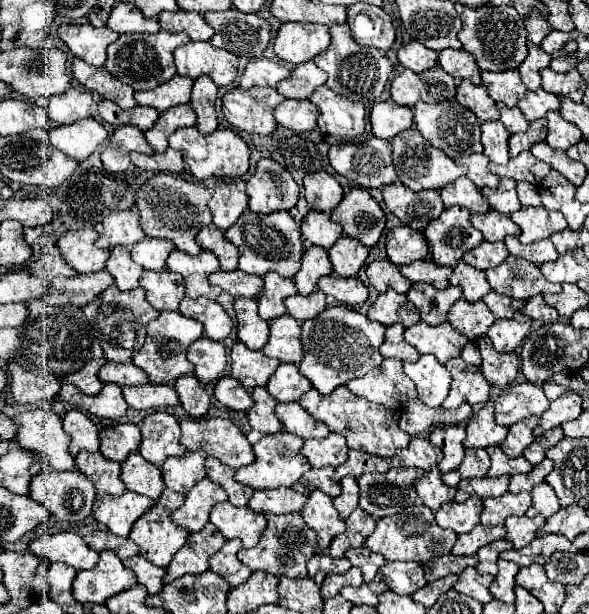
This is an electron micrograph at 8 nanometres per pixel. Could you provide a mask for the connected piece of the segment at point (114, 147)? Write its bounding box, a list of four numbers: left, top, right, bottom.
[102,126,154,172]

